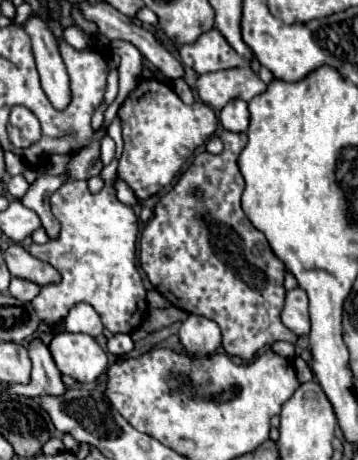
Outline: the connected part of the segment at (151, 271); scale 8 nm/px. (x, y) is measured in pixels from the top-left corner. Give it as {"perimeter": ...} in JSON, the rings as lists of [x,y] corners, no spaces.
{"perimeter":[[[222,133],[224,151],[212,155],[208,151],[196,155],[194,163],[180,177],[180,181],[168,191],[156,205],[154,217],[148,221],[140,237],[140,265],[146,271],[150,283],[160,291],[174,307],[186,313],[204,315],[214,319],[222,329],[222,347],[228,355],[236,355],[244,361],[252,361],[256,351],[276,341],[296,343],[298,335],[290,333],[280,321],[284,307],[284,263],[270,249],[264,233],[254,229],[240,207],[244,191],[244,177],[238,169],[238,155],[246,147],[246,133]]]}

